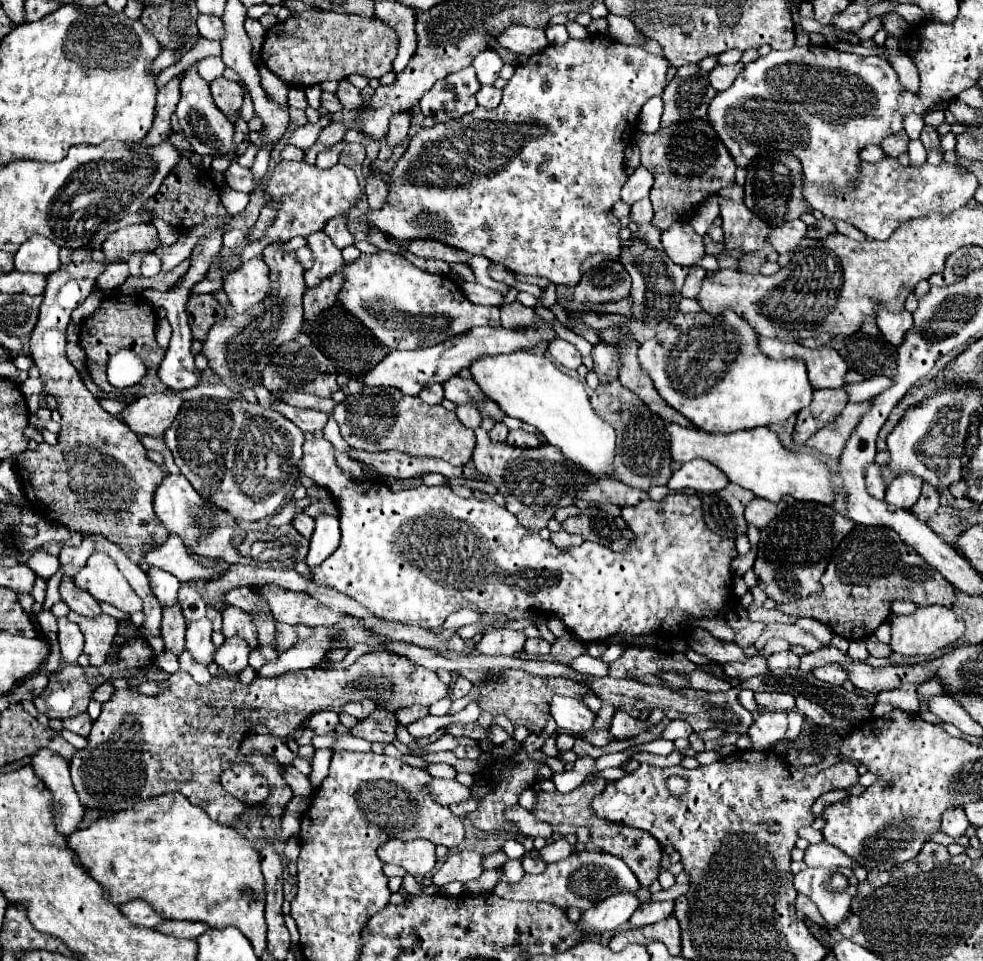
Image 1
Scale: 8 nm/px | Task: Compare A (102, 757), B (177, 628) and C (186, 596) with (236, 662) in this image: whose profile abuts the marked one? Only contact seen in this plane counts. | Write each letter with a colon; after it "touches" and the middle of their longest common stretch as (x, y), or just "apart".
A: touches (229, 674)
B: apart
C: apart

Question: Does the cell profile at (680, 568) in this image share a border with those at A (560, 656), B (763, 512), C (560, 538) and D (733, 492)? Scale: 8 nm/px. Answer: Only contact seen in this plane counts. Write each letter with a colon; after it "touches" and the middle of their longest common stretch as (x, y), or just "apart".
A: touches (576, 636)
B: apart
C: touches (564, 548)
D: touches (708, 526)

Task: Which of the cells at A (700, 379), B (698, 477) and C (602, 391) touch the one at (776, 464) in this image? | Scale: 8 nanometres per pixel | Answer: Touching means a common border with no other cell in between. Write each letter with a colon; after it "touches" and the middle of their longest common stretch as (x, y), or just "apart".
A: touches (731, 431)
B: touches (710, 463)
C: touches (670, 440)

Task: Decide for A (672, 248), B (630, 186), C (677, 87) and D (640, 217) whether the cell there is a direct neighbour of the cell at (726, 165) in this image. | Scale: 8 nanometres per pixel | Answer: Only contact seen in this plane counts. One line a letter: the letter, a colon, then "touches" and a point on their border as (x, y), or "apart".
A: touches (670, 225)
B: touches (652, 175)
C: touches (683, 120)
D: touches (652, 208)

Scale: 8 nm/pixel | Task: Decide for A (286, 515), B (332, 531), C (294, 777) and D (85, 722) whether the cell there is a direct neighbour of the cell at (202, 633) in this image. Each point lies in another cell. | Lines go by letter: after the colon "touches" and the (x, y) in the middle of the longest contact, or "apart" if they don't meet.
A: apart
B: apart
C: apart
D: apart

